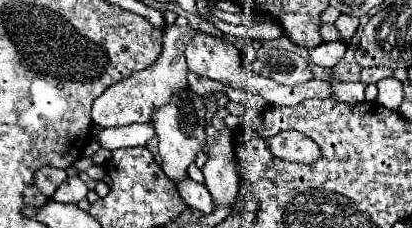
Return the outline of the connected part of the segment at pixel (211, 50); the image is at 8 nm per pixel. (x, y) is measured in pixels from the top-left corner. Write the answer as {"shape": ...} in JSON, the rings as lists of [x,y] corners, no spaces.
{"shape":[[[195,33],[195,37],[189,43],[189,49],[185,51],[185,55],[187,55],[187,67],[193,73],[197,73],[201,77],[215,79],[215,81],[225,83],[227,87],[233,89],[242,89],[251,93],[257,93],[257,95],[265,97],[271,105],[297,105],[303,99],[313,99],[313,97],[327,99],[327,97],[333,97],[333,89],[331,89],[331,85],[327,81],[313,79],[313,81],[303,83],[303,85],[297,85],[297,87],[287,87],[287,85],[275,83],[273,79],[265,79],[265,77],[261,77],[257,73],[247,71],[241,67],[240,51],[234,45],[222,39],[215,39],[211,35],[205,35],[205,33]]]}

